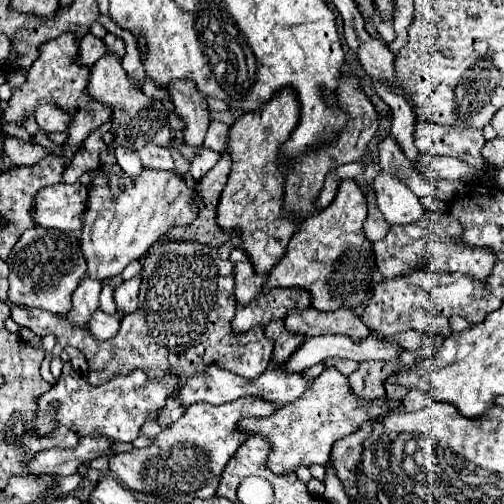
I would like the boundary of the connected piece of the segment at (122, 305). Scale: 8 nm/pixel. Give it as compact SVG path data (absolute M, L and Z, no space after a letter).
M140 274L132 280L122 282L114 290L114 302L118 314L132 314L138 308L138 290L140 290Z

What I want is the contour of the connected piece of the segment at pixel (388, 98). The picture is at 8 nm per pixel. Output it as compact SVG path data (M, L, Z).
M378 86L376 88L380 98L392 108L392 138L400 144L404 156L414 164L416 158L418 158L418 150L414 146L414 128L416 128L416 116L410 108L410 104L406 102L406 98L400 98L398 94L392 94L390 90L384 90L384 86Z

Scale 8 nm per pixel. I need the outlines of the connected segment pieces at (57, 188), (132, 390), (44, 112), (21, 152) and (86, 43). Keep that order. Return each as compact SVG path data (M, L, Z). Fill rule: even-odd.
M58 182L48 186L36 194L32 206L32 220L42 228L58 228L58 230L79 230L83 227L81 219L87 210L88 193L81 191L84 184L66 184Z
M132 370L130 374L116 374L102 386L94 388L86 376L76 372L62 376L52 390L48 390L38 402L36 432L50 434L56 424L64 424L78 436L106 434L116 442L134 442L140 436L144 422L154 422L164 406L166 398L178 388L178 374L166 374L162 378L150 378L144 370Z
M38 104L34 118L46 136L52 132L68 132L72 124L72 114L56 104Z
M6 136L4 150L6 150L6 156L10 156L10 160L16 166L32 166L32 164L36 164L42 158L46 158L46 156L52 154L52 150L48 150L44 146L28 144L28 142L18 140L18 138L12 138L12 136Z
M86 34L82 40L80 40L80 56L78 56L78 62L84 64L84 66L92 66L100 56L106 54L106 44L92 36L92 34Z

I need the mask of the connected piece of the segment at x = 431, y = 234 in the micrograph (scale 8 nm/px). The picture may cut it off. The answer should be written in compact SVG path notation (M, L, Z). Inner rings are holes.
M424 212L424 218L420 218L420 222L412 226L390 228L380 242L374 242L374 256L376 256L378 270L382 272L384 278L406 274L418 268L422 260L426 260L430 266L442 270L462 270L468 276L482 280L492 272L492 262L496 260L492 250L464 246L460 240L460 224L446 212Z

